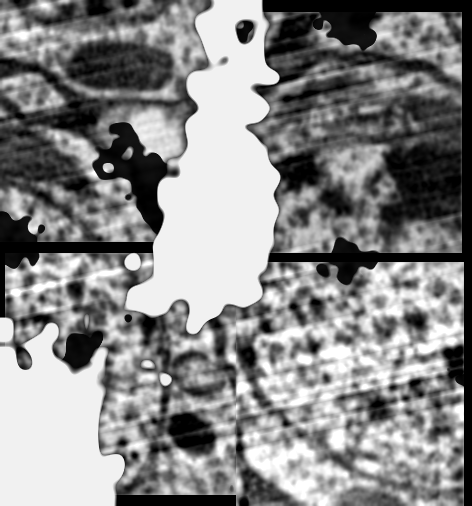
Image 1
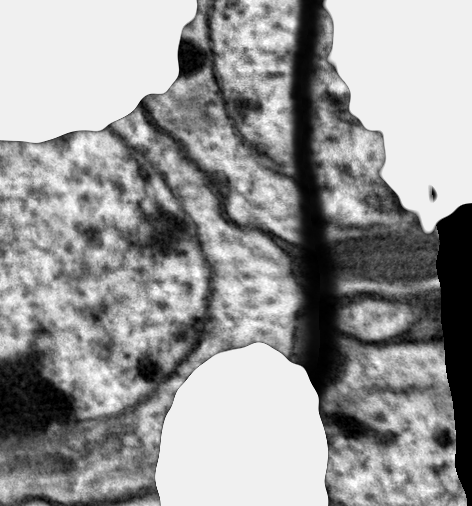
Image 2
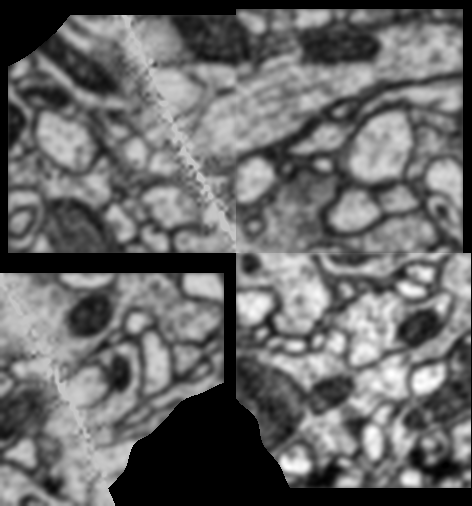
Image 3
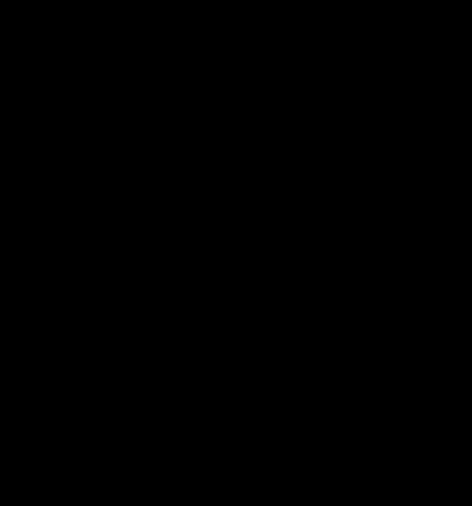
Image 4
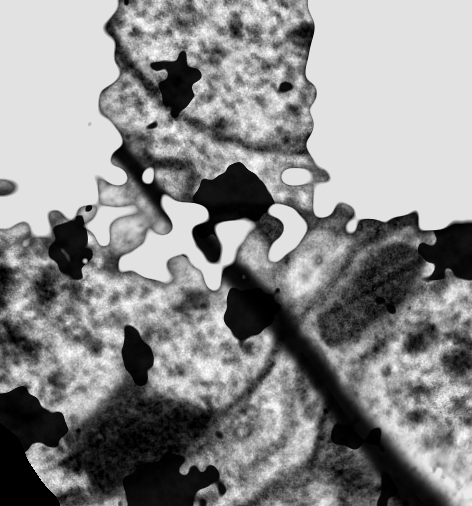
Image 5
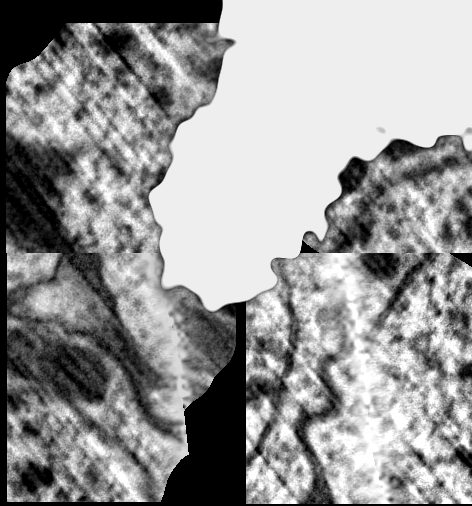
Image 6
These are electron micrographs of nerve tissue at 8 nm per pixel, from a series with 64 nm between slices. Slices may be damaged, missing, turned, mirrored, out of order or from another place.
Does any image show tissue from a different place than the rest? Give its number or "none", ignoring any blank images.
3

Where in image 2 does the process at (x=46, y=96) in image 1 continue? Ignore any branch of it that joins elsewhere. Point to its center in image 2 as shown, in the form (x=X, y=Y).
(x=373, y=320)

